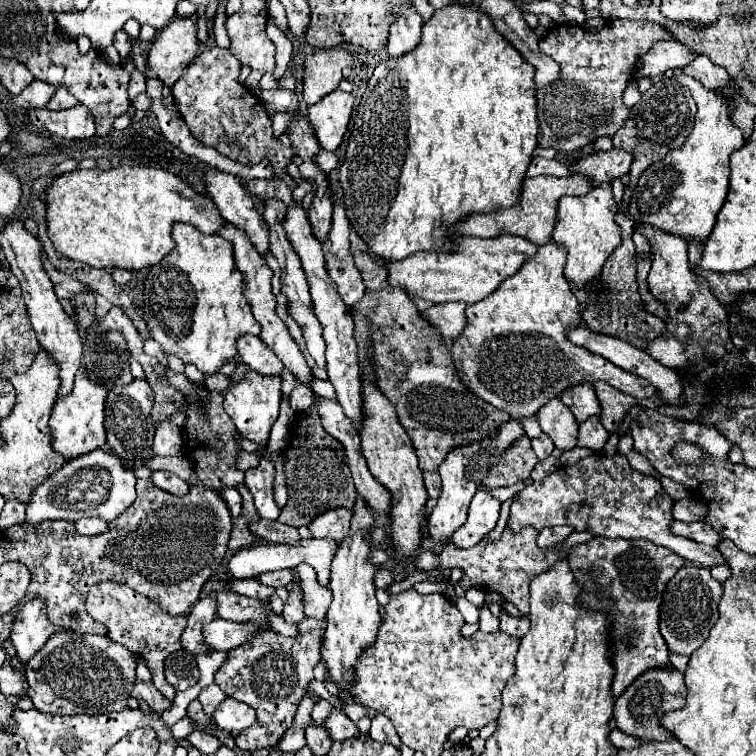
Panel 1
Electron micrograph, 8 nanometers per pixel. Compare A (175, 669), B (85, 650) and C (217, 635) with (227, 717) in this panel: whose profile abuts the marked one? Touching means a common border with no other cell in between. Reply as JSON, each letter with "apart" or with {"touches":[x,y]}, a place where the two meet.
{"A":"apart","B":"apart","C":"apart"}

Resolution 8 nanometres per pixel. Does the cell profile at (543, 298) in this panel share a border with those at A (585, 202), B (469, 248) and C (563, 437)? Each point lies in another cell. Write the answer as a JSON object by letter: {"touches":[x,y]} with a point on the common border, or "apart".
{"A":{"touches":[565,259]},"B":{"touches":[506,279]},"C":{"touches":[546,403]}}

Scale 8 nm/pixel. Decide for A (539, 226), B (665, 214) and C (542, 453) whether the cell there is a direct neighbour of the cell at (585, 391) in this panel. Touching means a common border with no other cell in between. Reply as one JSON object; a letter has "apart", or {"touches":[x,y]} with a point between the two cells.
{"A":"apart","B":"apart","C":"apart"}

